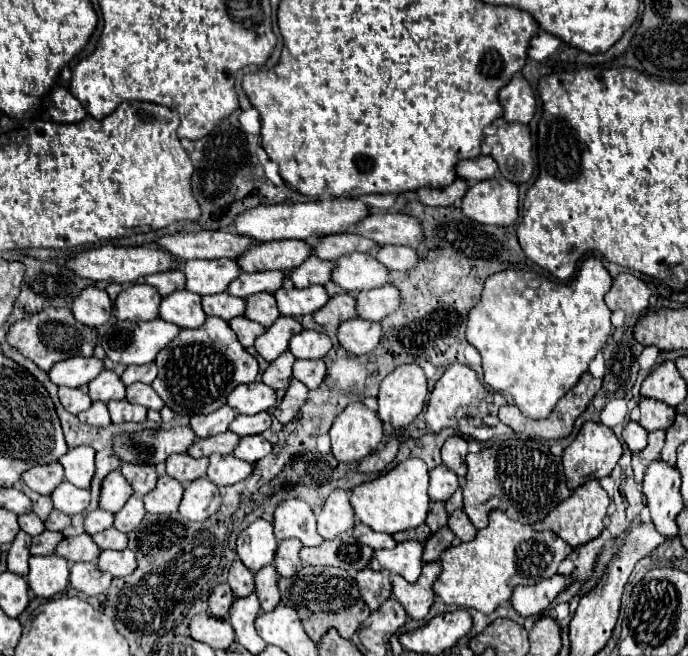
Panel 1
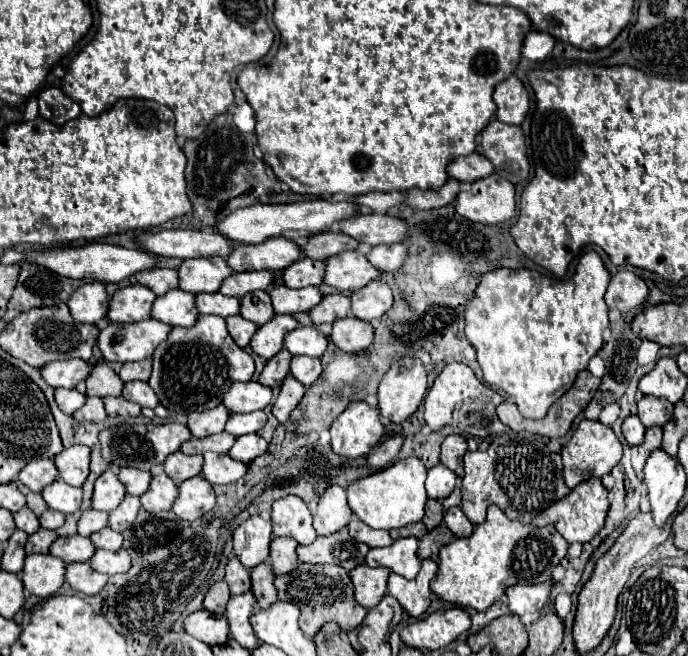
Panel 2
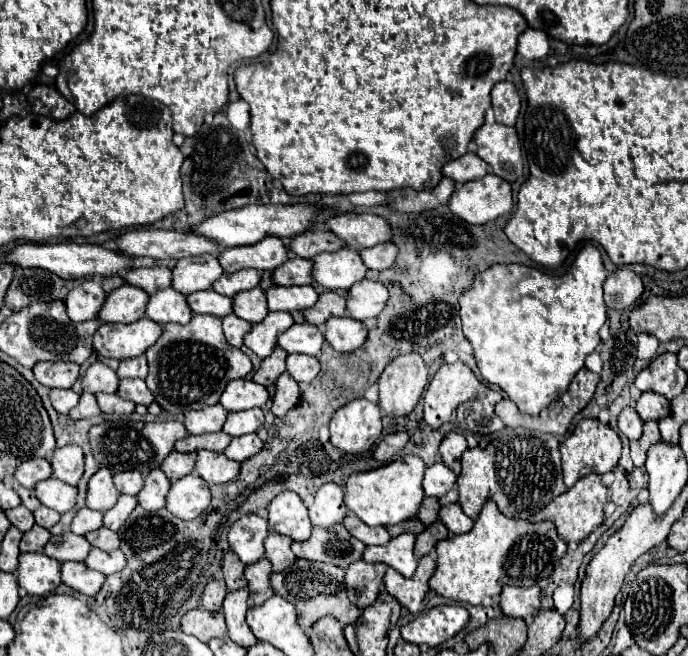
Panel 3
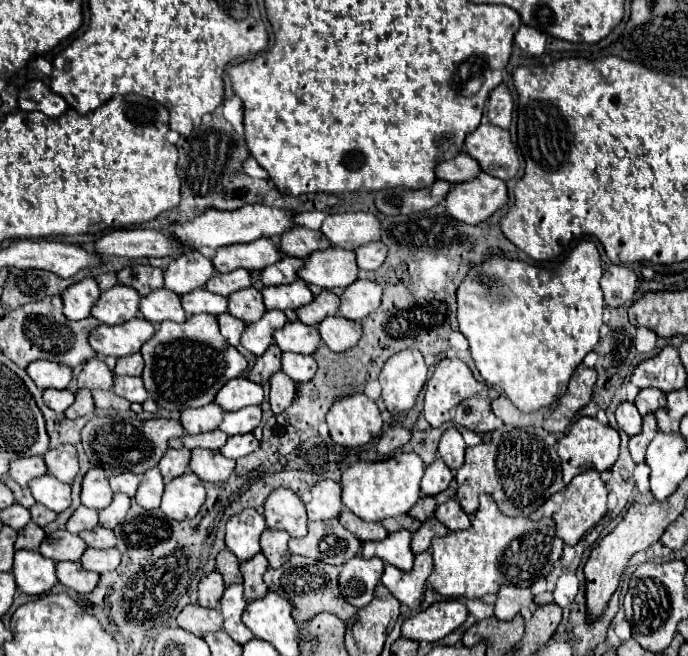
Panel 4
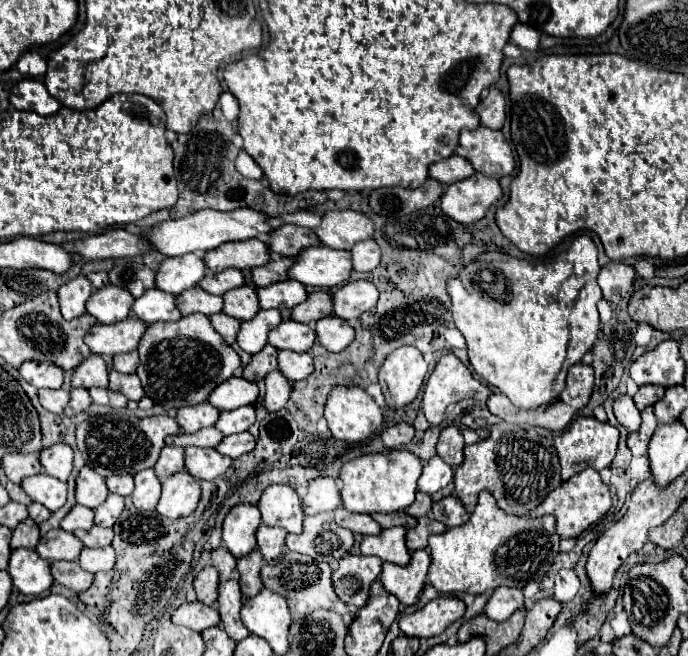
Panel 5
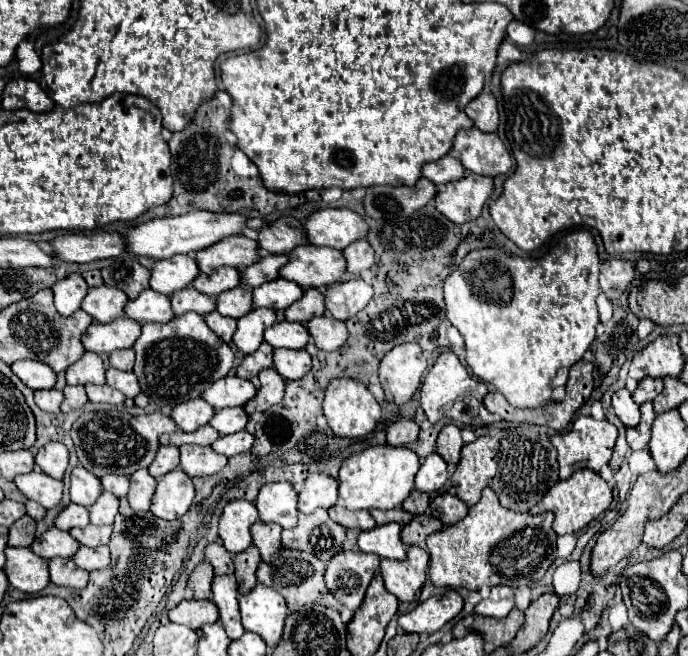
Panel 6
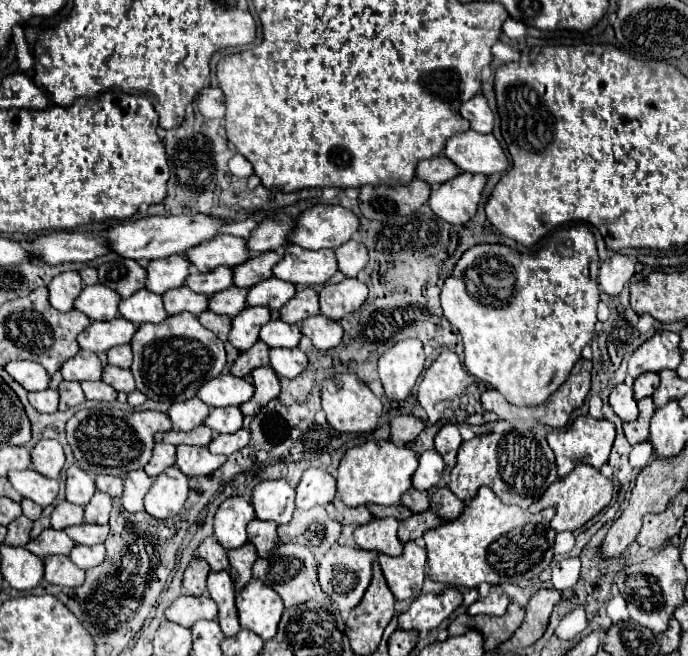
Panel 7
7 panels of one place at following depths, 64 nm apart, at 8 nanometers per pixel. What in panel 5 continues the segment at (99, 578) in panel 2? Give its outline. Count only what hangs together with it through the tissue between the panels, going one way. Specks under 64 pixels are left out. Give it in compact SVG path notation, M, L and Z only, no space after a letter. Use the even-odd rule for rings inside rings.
M52 562L52 576L58 584L74 592L88 590L94 580L94 574L82 570L78 562Z

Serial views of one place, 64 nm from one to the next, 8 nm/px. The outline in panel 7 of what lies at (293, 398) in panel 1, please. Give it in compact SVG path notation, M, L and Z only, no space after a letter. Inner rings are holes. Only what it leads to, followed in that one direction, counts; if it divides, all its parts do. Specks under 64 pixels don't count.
M270 366L264 368L256 368L252 372L254 378L254 396L240 406L240 410L244 412L244 416L254 416L256 412L260 412L260 408L264 408L268 402L276 400L276 396L280 396L280 378L276 376L276 372Z

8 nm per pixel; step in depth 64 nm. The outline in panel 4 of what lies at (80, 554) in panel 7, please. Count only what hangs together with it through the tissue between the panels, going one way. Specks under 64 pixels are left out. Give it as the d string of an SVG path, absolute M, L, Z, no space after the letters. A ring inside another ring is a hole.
M88 548L88 552L84 552L80 562L86 570L102 574L102 572L110 572L120 566L120 552L116 548L110 548L110 550Z

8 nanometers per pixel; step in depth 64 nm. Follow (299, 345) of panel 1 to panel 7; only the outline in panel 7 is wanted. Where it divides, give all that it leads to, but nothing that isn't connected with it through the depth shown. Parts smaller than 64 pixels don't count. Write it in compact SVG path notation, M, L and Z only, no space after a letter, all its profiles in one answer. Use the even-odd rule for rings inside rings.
M272 320L260 330L260 340L270 348L296 348L300 344L302 332L296 324L286 324L282 320Z

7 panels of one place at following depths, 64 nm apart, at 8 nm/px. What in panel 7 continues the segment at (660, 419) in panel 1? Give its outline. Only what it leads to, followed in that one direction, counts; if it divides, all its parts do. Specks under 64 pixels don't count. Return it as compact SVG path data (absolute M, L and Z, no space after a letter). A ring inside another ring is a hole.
M646 372L646 374L638 376L636 382L634 382L634 400L638 402L638 400L642 400L646 396L654 396L658 384L660 384L660 378L654 372Z

